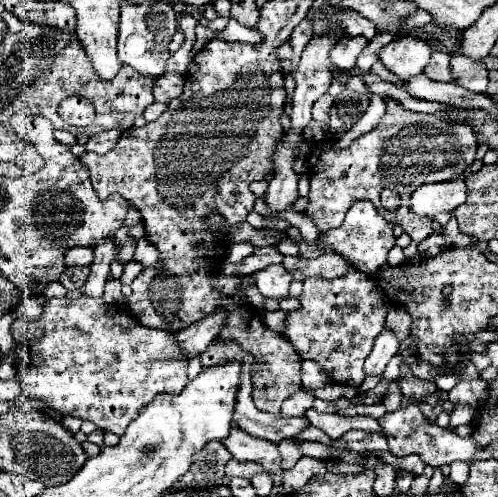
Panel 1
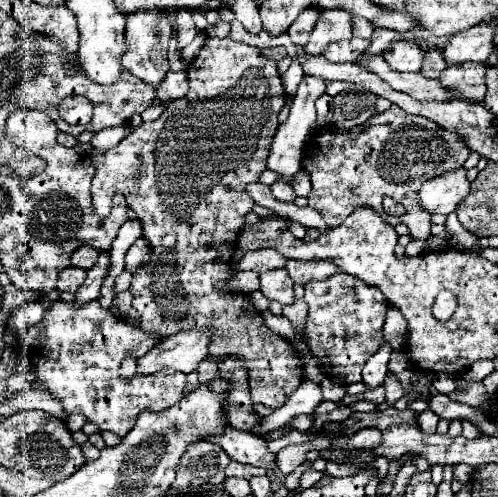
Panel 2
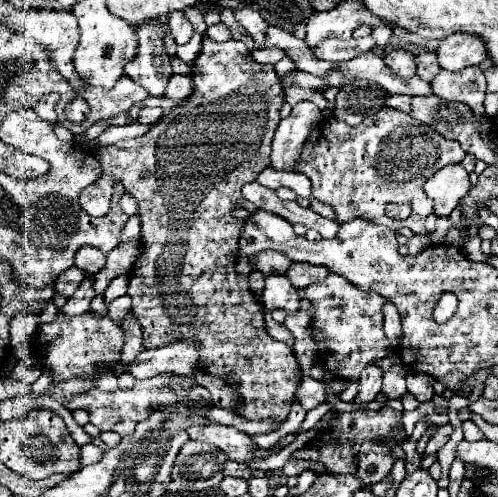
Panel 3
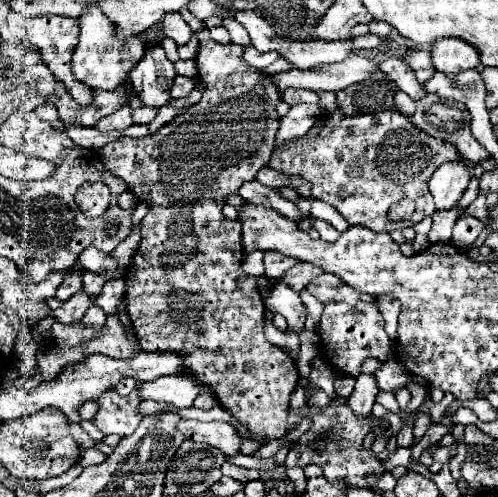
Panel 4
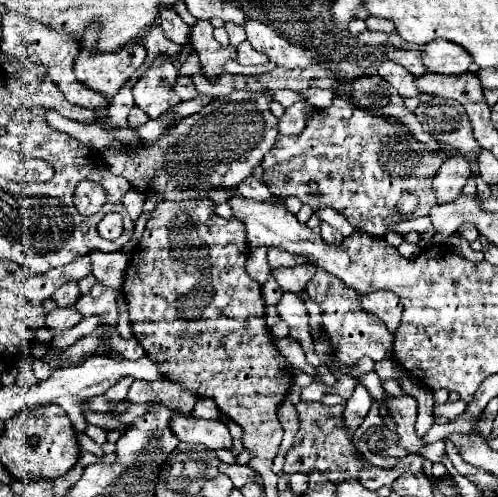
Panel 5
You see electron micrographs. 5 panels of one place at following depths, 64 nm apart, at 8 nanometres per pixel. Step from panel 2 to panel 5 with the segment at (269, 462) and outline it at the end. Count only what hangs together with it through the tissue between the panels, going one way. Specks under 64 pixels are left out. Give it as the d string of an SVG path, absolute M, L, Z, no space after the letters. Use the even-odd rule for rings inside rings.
M172 414L170 430L180 442L202 444L210 450L228 450L232 444L232 436L222 420L198 420L192 416Z

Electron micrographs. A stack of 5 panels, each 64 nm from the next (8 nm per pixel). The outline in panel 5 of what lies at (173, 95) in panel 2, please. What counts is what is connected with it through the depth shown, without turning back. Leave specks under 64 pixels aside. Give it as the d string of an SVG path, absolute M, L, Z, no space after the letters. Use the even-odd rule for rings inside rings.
M178 76L178 82L174 86L174 92L182 98L182 100L192 100L198 96L194 84L192 84L192 78L184 78L184 76Z

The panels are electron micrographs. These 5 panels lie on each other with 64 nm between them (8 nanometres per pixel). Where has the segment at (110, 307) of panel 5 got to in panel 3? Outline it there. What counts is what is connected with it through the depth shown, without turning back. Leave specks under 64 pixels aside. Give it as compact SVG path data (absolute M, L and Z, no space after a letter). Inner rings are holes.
M116 276L110 284L108 284L108 288L106 288L106 292L102 294L102 298L104 298L104 304L108 306L114 298L118 298L118 296L124 296L126 294L126 290L128 290L128 276Z

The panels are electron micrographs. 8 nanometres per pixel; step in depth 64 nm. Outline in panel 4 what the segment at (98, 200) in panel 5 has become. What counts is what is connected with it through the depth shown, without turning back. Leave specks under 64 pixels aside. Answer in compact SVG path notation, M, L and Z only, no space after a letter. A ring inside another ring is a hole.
M103 183L82 184L76 190L76 204L89 218L103 215L109 206L109 188Z

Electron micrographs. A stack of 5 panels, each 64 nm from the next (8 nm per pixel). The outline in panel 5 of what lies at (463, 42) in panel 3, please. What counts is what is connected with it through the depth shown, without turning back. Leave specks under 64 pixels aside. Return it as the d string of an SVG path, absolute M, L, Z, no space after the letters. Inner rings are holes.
M432 40L422 50L422 62L428 72L464 74L472 64L472 58L458 44L446 40Z

